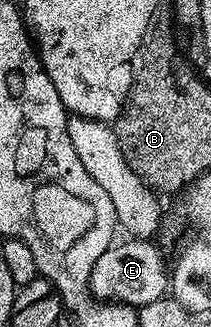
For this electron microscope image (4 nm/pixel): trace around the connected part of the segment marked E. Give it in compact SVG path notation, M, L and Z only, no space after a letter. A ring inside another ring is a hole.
M151 239L120 240L113 243L93 263L91 272L92 297L114 303L116 305L130 305L142 307L153 303L153 299L161 299L169 289L169 261L163 258L163 253ZM120 244L120 245L119 245Z

